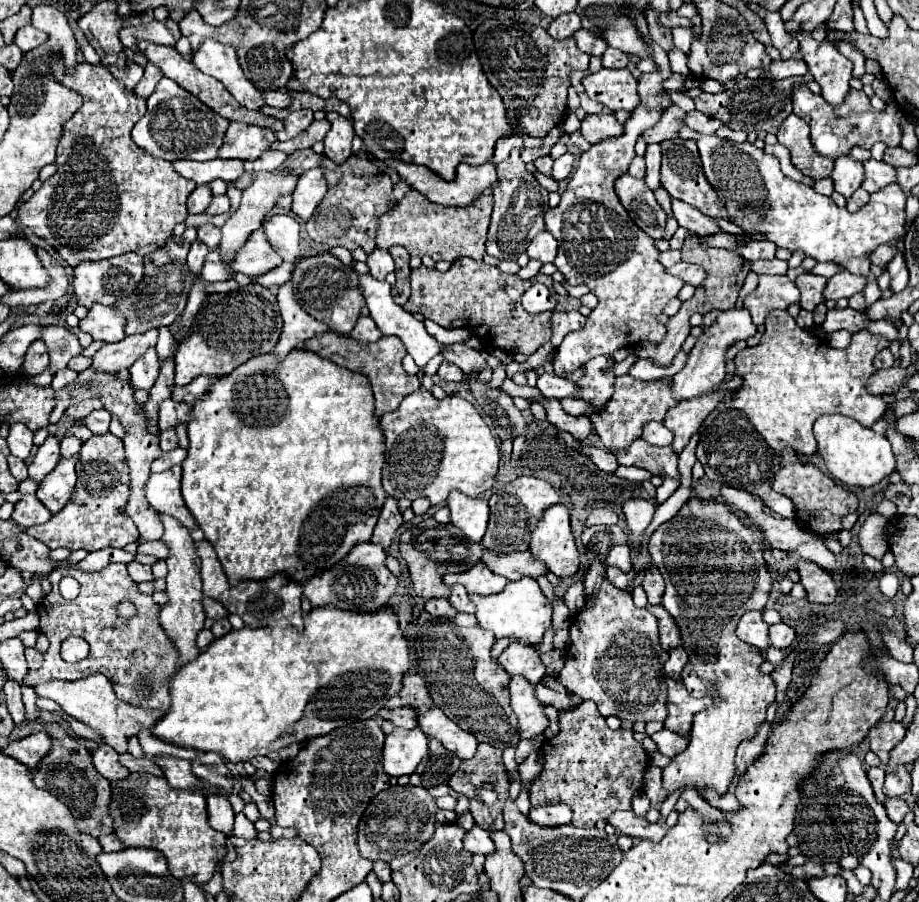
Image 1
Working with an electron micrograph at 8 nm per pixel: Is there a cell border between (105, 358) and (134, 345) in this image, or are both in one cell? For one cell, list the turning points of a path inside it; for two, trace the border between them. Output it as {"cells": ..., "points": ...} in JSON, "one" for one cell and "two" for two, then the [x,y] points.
{"cells":"one","points":[[109,358]]}

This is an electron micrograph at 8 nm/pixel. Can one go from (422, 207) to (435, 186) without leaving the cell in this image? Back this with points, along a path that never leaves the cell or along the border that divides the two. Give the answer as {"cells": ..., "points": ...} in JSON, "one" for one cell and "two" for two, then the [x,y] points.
{"cells":"two","points":[[413,189],[429,198],[432,202],[449,207],[469,206],[482,194],[490,192]]}

